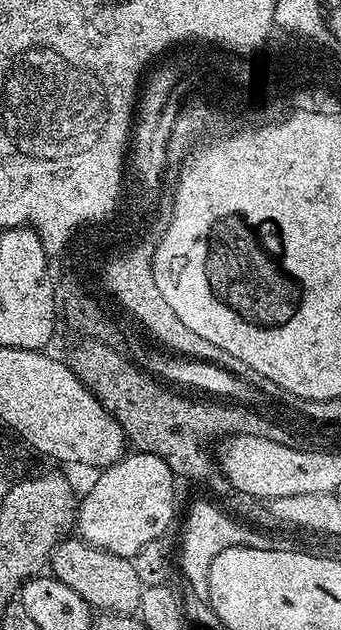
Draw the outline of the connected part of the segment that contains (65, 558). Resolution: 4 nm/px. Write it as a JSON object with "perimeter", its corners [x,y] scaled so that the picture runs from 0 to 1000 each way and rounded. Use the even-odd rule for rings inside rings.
{"perimeter":[[[220,849],[182,859],[152,875],[144,910],[179,925],[191,925],[191,932],[226,938],[226,944],[238,944],[238,951],[249,951],[249,957],[293,975],[393,975],[408,965],[425,933],[413,917],[402,914],[402,900],[387,886],[331,881],[305,871],[238,862],[235,854]]]}

